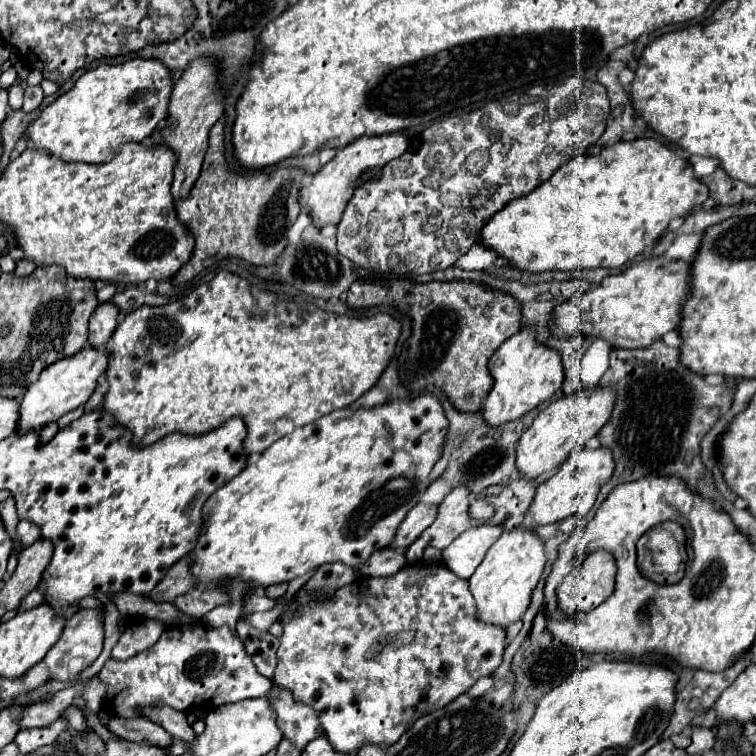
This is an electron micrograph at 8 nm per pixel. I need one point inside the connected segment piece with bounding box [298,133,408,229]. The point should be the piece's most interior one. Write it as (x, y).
(325, 198)

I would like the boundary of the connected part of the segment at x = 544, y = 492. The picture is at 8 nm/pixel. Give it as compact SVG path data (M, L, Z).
M578 447L570 453L570 457L558 467L556 475L552 475L548 481L540 483L536 489L536 495L528 507L528 525L532 529L556 523L572 513L586 515L598 495L598 489L602 483L606 483L612 477L614 471L614 459L612 453L606 447L598 449L588 449L588 447Z

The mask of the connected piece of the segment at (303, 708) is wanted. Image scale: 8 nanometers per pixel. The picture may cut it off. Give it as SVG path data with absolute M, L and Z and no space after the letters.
M274 683L268 697L270 705L276 711L276 725L292 747L304 749L312 739L324 735L324 727L318 719L318 713L310 705L304 705L302 701L294 699L288 689L280 689Z

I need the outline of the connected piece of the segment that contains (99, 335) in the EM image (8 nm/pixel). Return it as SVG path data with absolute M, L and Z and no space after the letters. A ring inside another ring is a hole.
M112 303L98 305L98 309L90 317L88 345L102 347L116 329L116 317L118 317L118 309Z

